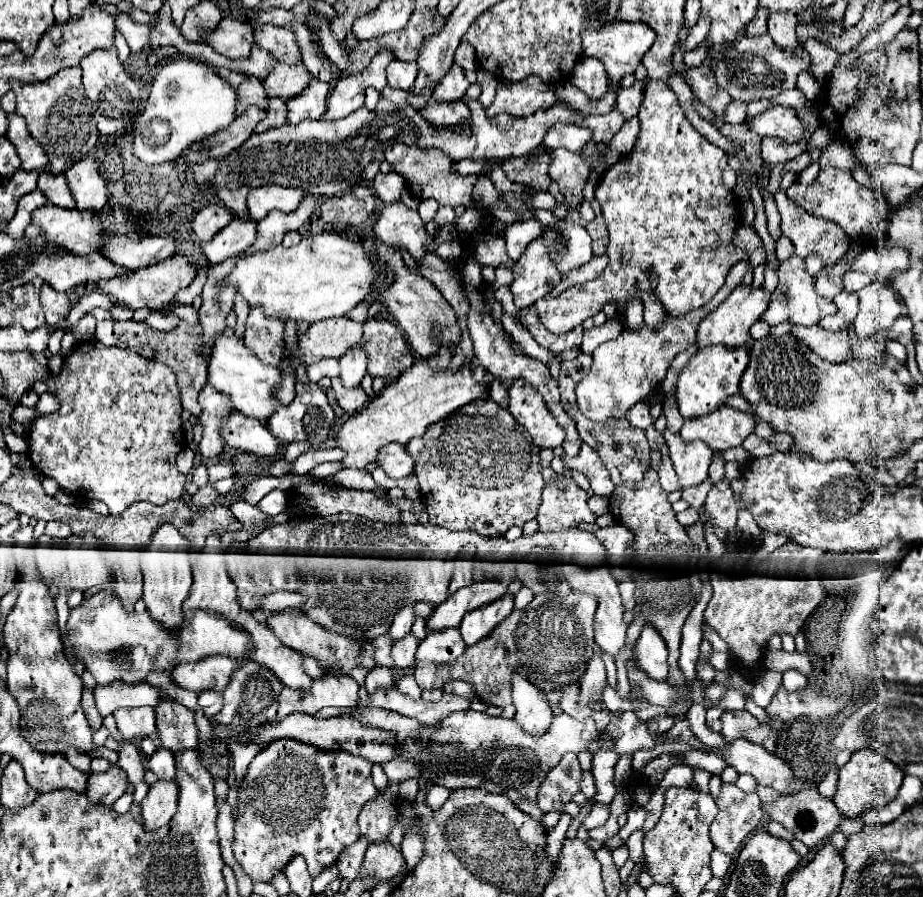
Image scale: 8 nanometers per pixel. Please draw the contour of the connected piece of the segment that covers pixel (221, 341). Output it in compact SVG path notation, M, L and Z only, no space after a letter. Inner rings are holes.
M220 335L214 341L212 357L208 363L208 383L218 393L224 393L230 397L232 411L244 413L248 417L268 419L280 407L278 401L272 397L272 387L280 383L280 371L276 367L264 365L262 361L258 361L258 357L252 357L246 345L242 341L236 341L236 335L232 337Z

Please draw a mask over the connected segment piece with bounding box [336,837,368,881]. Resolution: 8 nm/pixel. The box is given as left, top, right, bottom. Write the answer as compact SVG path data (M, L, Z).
M360 837L356 843L352 843L350 847L346 847L338 855L336 867L338 867L340 875L342 875L342 879L348 879L348 881L354 881L356 879L356 873L358 873L362 861L364 861L366 847L368 847L368 843L364 841L364 837Z

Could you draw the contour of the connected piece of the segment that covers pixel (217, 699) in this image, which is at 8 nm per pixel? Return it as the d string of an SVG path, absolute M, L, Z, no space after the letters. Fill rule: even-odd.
M200 693L198 705L202 707L202 713L206 717L212 717L222 709L222 695L220 693Z

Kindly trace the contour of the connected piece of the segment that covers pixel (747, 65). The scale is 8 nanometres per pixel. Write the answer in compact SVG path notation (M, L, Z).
M768 35L762 37L740 37L740 41L732 43L720 57L716 67L716 79L722 89L730 93L732 99L750 103L756 99L770 99L784 89L796 87L796 77L802 71L808 71L812 65L810 55L806 51L792 53L776 47Z

